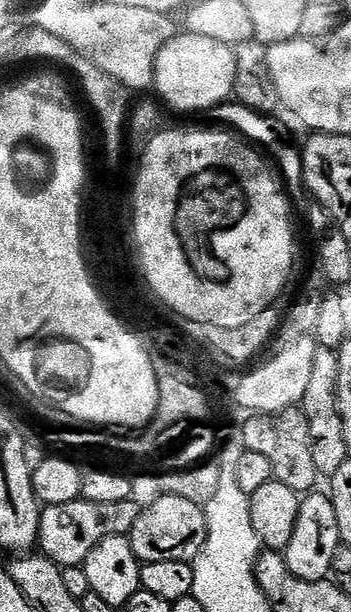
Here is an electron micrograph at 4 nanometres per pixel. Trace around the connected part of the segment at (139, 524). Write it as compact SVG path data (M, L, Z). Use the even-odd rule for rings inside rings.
M153 500L146 505L147 509L131 521L131 531L126 533L125 544L136 564L144 569L152 570L160 566L190 565L203 548L203 532L201 524L195 521L196 513L188 505L177 500Z

